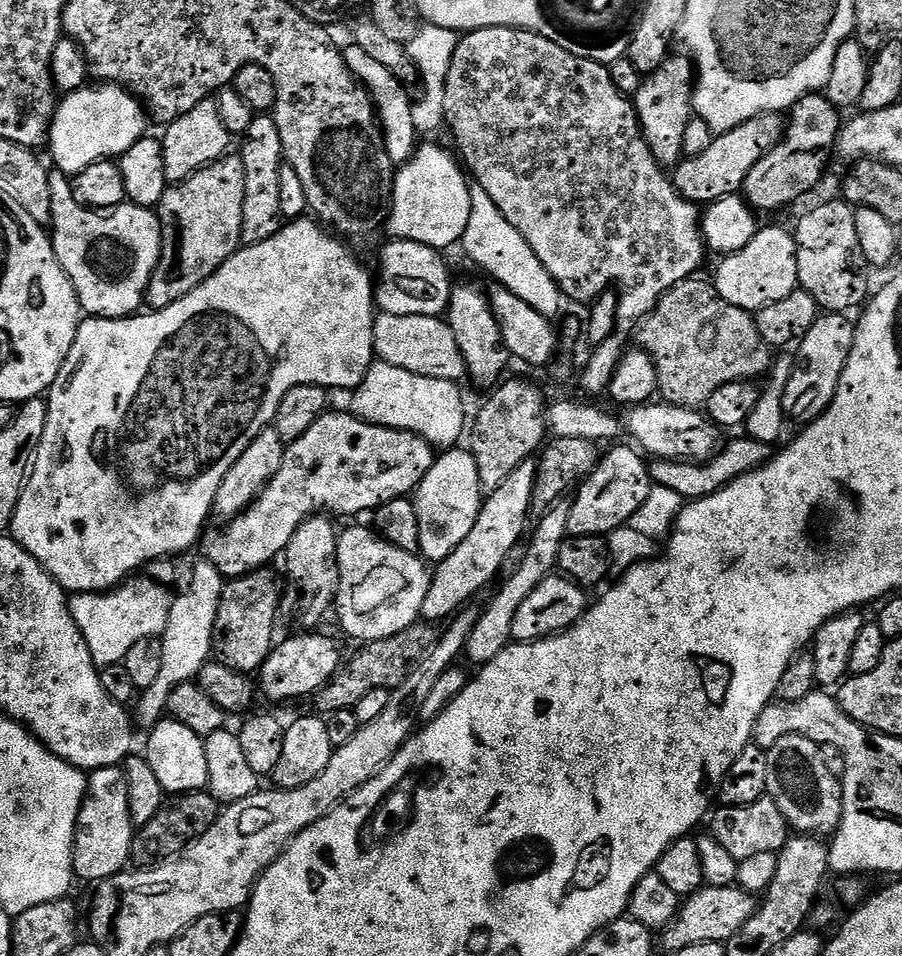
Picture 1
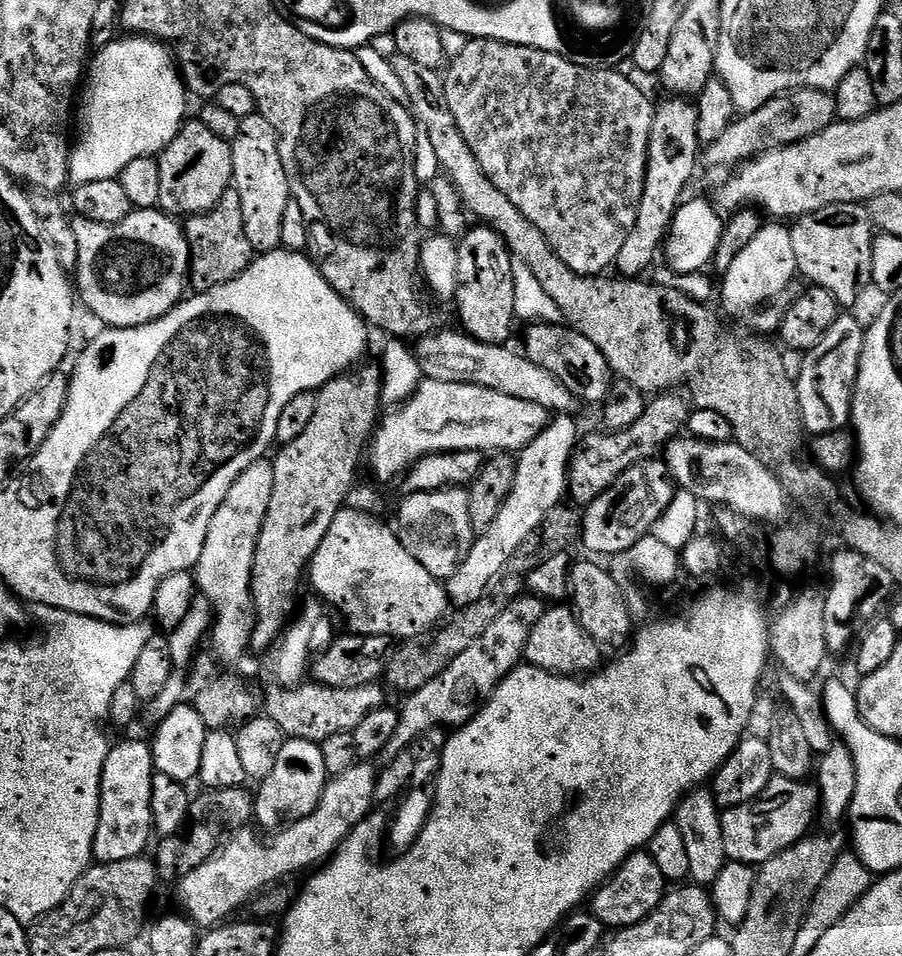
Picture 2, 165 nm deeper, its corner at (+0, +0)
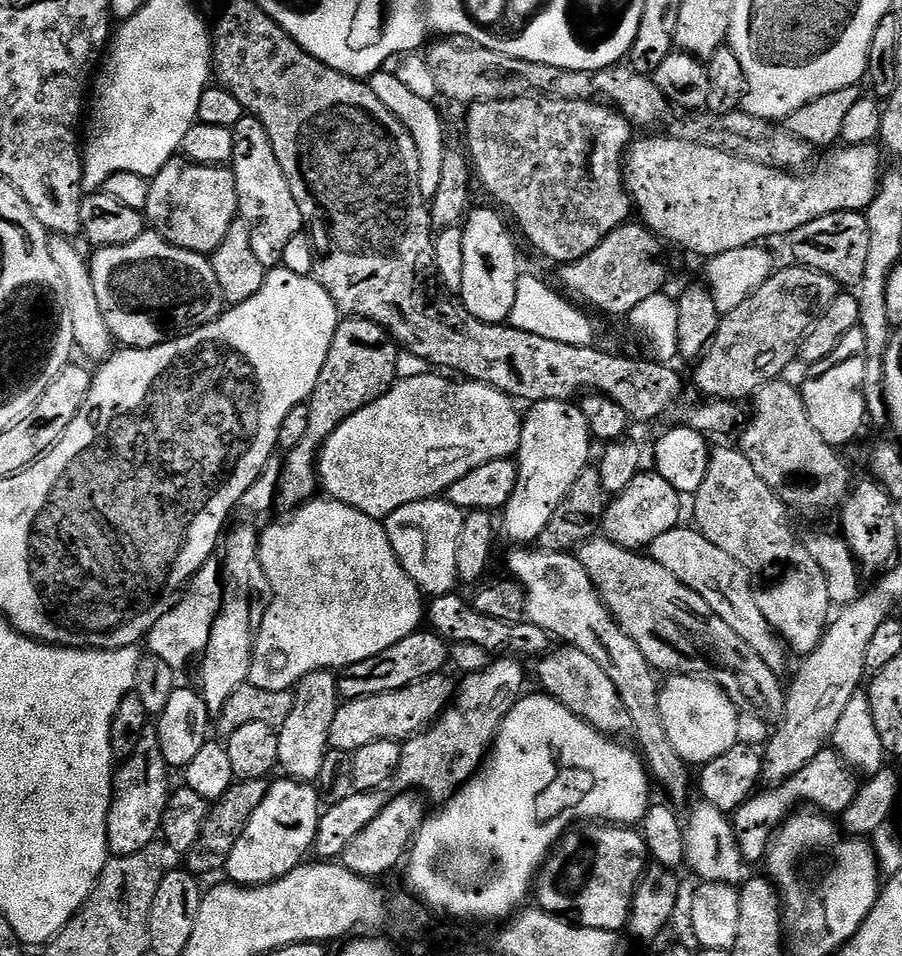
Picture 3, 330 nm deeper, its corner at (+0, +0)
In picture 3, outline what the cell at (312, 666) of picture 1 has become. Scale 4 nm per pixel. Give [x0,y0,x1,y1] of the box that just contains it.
[339,630,450,698]

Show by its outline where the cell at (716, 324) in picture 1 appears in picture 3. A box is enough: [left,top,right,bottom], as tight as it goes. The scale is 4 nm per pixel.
[738,378,854,512]

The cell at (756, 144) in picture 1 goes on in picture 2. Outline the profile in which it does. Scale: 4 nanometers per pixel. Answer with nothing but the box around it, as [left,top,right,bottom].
[706,88,838,166]

